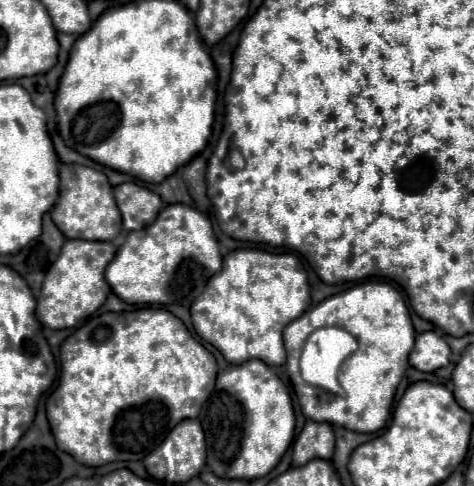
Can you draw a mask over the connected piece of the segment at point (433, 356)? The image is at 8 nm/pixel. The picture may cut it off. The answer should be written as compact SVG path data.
M423 332L415 340L415 348L411 350L409 364L421 372L433 372L449 364L451 350L447 342L437 332Z

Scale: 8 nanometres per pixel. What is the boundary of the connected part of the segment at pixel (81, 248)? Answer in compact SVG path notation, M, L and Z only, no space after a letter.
M67 240L61 248L59 258L51 264L45 274L41 294L37 298L37 318L47 328L73 328L90 318L105 302L109 294L109 284L105 282L105 268L113 260L117 248L113 242L93 242L93 240Z

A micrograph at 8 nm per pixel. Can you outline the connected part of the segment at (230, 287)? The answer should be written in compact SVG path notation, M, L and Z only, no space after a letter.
M233 250L223 258L223 268L211 276L203 294L195 298L190 313L193 328L197 334L213 344L227 362L241 364L245 360L257 358L271 366L285 364L285 346L283 346L283 328L299 318L309 308L309 284L303 262L293 252L273 254L267 250Z

